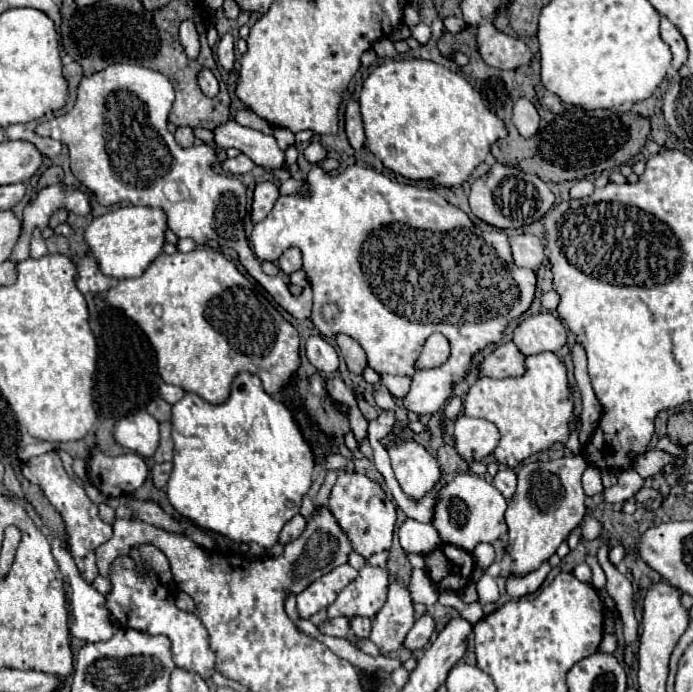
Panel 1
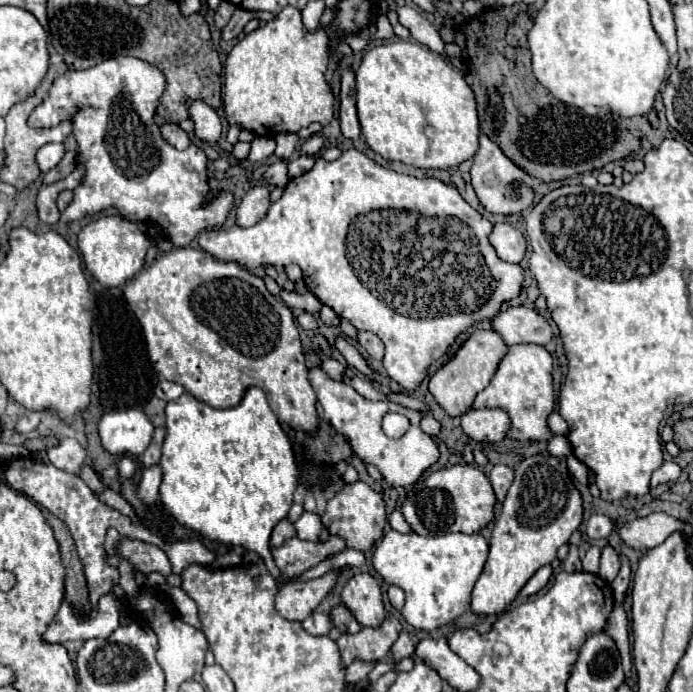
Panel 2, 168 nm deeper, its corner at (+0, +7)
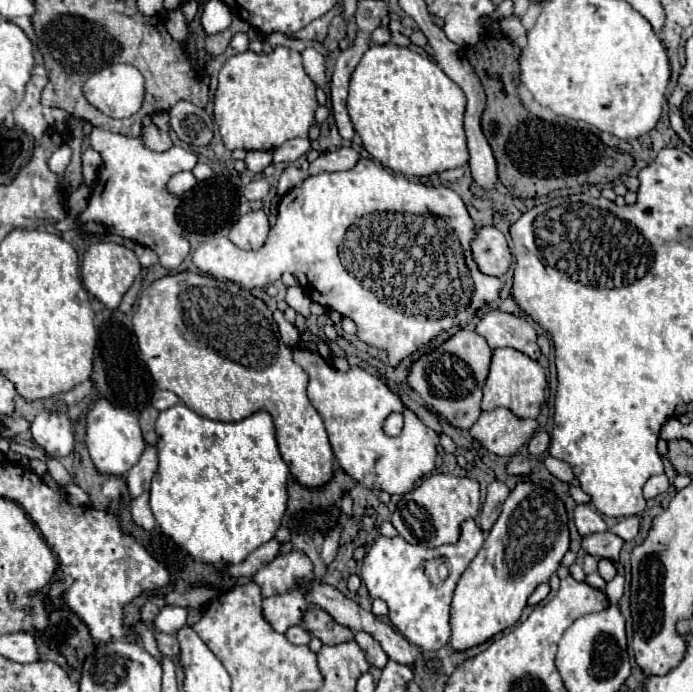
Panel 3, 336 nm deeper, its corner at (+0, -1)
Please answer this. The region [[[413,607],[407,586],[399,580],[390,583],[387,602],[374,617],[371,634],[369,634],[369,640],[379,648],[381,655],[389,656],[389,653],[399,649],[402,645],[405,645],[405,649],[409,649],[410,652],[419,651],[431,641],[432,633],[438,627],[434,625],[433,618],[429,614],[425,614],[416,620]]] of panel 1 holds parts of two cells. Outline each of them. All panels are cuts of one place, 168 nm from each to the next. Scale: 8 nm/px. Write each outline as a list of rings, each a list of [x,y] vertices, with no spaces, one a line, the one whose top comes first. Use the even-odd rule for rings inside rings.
[[[399,580],[390,583],[387,602],[374,617],[369,640],[379,648],[381,655],[399,649],[405,636],[416,623],[413,601],[407,591],[407,586]]]
[[[425,614],[420,619],[416,620],[413,624],[413,628],[410,629],[403,645],[405,649],[409,649],[410,652],[419,651],[423,649],[430,640],[433,631],[438,628],[434,625],[433,618],[429,614]]]

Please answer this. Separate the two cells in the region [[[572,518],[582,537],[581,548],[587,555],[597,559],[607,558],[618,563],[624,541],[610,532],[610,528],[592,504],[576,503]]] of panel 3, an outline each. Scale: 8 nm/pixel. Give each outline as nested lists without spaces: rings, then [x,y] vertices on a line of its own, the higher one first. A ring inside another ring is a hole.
[[[576,503],[572,518],[581,537],[597,532],[610,531],[610,528],[607,527],[606,522],[602,520],[600,513],[594,509],[592,504]]]
[[[610,531],[583,535],[581,540],[581,548],[587,555],[595,556],[597,559],[607,558],[616,563],[619,561],[623,544],[624,541]]]

